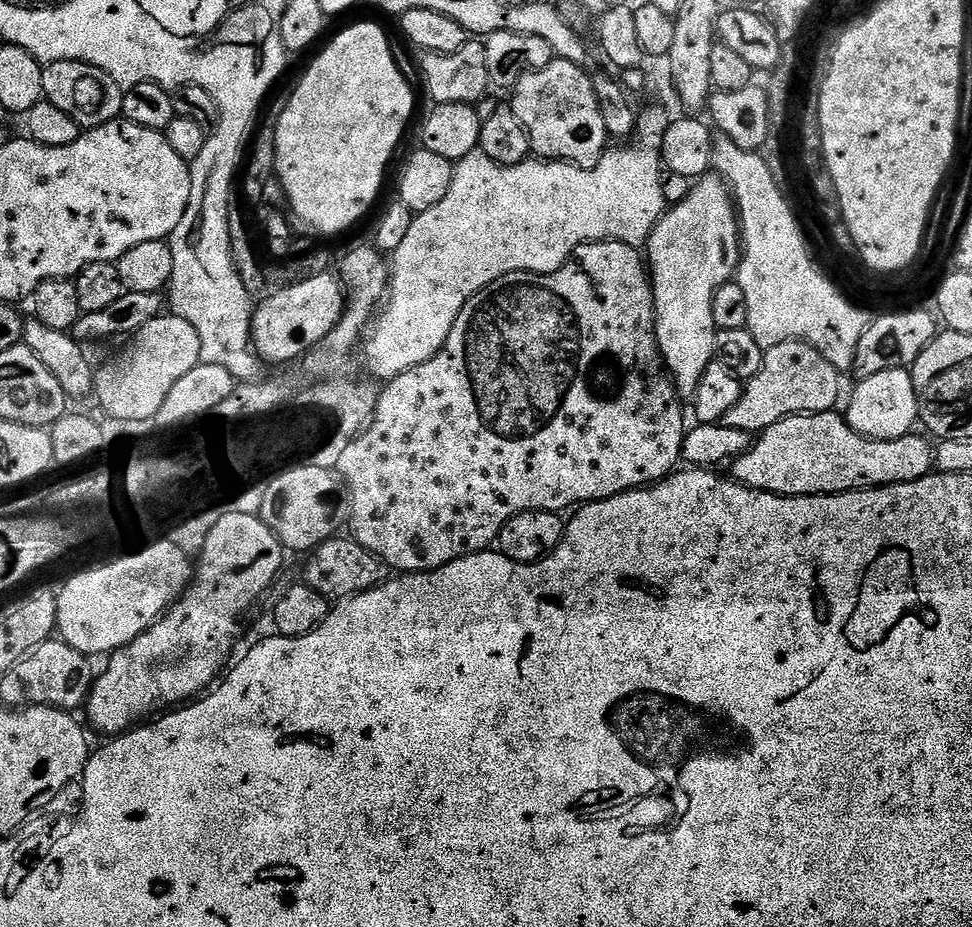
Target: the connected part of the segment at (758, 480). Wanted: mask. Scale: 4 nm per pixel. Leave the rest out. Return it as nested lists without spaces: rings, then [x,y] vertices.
[[[839,411],[831,412],[812,412],[808,416],[788,416],[782,422],[774,422],[765,432],[759,433],[753,439],[752,446],[745,450],[737,460],[731,461],[730,471],[731,479],[737,480],[739,484],[744,484],[754,490],[763,492],[773,492],[779,496],[836,496],[839,492],[858,492],[866,488],[887,488],[889,484],[905,484],[920,480],[923,476],[929,475],[934,468],[934,448],[930,443],[927,444],[922,437],[917,434],[909,434],[898,438],[897,440],[871,440],[857,432],[848,425],[847,419],[843,415],[839,416]]]

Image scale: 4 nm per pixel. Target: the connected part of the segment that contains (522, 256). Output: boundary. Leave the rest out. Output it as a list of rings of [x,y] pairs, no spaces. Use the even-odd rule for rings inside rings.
[[[632,142],[616,147],[620,148],[609,147],[601,156],[600,161],[592,168],[577,168],[574,164],[549,162],[539,158],[529,158],[514,166],[502,166],[501,164],[495,164],[490,158],[486,158],[486,154],[479,150],[466,154],[466,158],[455,161],[450,190],[446,190],[442,202],[430,206],[430,210],[415,213],[410,222],[410,230],[406,230],[406,238],[402,238],[402,246],[398,246],[398,250],[391,253],[386,303],[375,313],[374,319],[371,321],[370,327],[362,340],[362,349],[364,348],[364,356],[368,359],[368,368],[373,372],[371,375],[377,381],[387,382],[398,374],[402,374],[406,370],[434,358],[434,354],[438,354],[438,350],[442,350],[442,346],[446,342],[458,314],[462,314],[462,306],[466,306],[466,302],[470,298],[474,298],[474,294],[478,294],[478,290],[490,286],[490,282],[494,282],[506,274],[537,272],[539,276],[545,276],[551,272],[557,272],[569,260],[578,245],[594,240],[617,240],[635,248],[647,245],[648,235],[654,230],[657,222],[664,217],[666,211],[666,198],[662,194],[662,186],[660,185],[662,171],[660,154],[656,150],[643,152],[642,149],[635,148]]]

